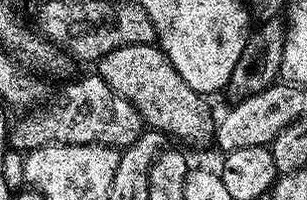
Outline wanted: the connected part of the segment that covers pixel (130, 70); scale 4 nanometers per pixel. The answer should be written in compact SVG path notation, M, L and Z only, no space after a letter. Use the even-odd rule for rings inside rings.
M158 44L126 45L117 51L109 51L97 62L97 75L137 107L144 126L161 131L168 138L188 141L191 145L212 140L217 121L214 116L211 118L208 98L193 91L193 87L177 75L177 67L169 63Z

